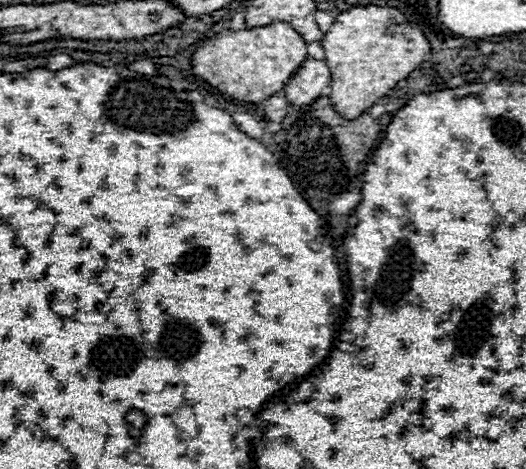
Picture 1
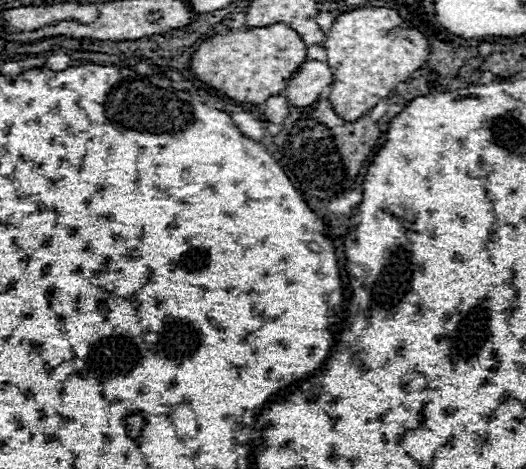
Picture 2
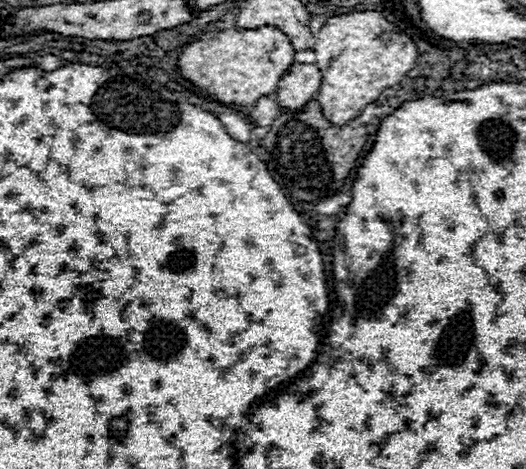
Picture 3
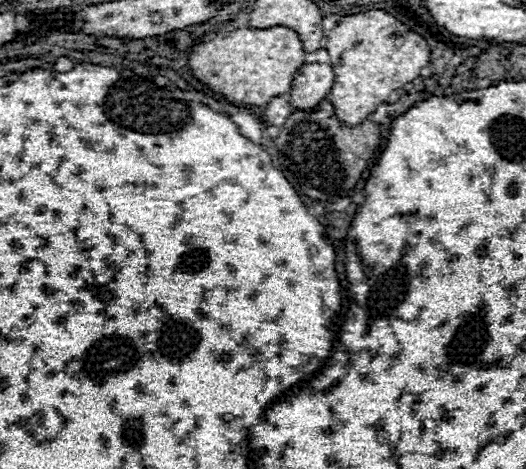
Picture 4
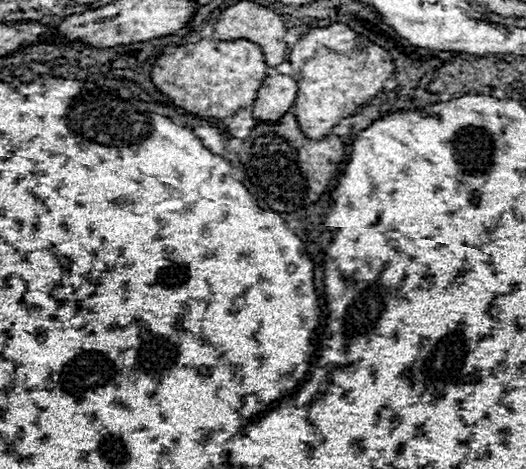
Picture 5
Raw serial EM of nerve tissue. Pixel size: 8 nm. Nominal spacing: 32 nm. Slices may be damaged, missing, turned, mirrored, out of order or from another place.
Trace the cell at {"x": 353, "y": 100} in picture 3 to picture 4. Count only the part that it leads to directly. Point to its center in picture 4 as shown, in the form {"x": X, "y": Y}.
{"x": 373, "y": 54}

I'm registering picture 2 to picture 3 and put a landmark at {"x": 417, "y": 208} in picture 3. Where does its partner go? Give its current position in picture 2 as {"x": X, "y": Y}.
{"x": 430, "y": 205}

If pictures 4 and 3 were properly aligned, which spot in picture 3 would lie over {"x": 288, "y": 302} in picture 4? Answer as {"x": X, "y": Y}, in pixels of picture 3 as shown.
{"x": 274, "y": 304}

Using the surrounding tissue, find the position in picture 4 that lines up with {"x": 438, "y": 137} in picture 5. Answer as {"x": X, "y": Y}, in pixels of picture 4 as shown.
{"x": 475, "y": 126}

